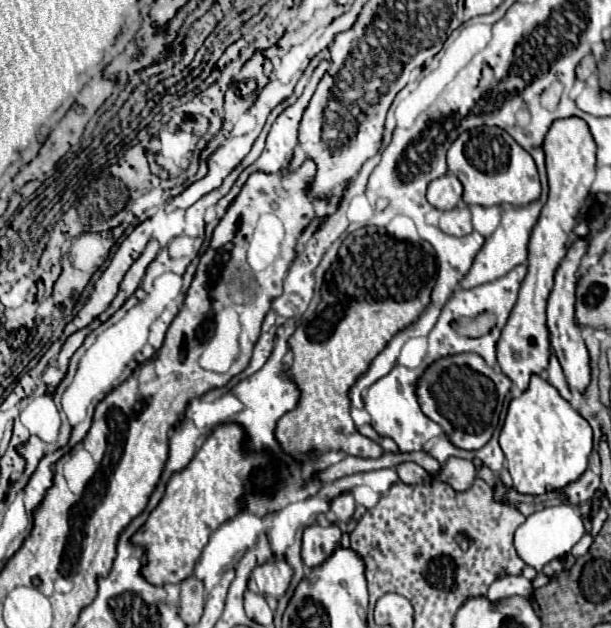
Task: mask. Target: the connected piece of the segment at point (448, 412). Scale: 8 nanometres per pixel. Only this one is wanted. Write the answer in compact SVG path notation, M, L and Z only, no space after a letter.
M457 353L431 363L417 381L415 395L423 413L447 433L449 441L459 449L481 449L499 425L503 399L511 389L511 381L501 371L489 367L477 353Z

